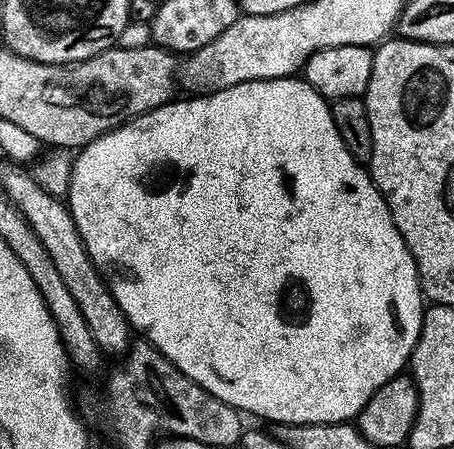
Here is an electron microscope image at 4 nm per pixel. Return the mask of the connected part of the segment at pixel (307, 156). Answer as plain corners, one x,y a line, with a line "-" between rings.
286,78
286,79
284,79
284,80
252,80
252,81
251,81
251,82
243,82
243,83
242,83
242,84
236,84
236,85
235,85
235,86
231,86
231,87
230,87
230,88
228,88
228,89
227,89
227,90
219,90
219,91
218,91
218,92
211,92
211,93
208,93
208,94
197,94
197,95
194,95
194,96
193,96
193,97
192,97
192,98
185,98
185,99
189,99
189,100
180,100
180,98
177,98
177,99
174,99
174,100
173,100
173,101
172,101
172,102
170,102
170,103
168,103
168,104
164,104
164,105
163,105
163,106
159,106
159,107
158,107
158,108
152,108
152,109
151,109
151,110
150,110
150,111
149,111
149,112
145,112
145,113
144,113
144,114
142,114
142,115
141,115
141,116
136,116
136,118
135,118
135,119
134,119
134,120
128,120
128,122
126,122
126,123
125,123
125,124
121,124
121,125
120,125
120,126
118,126
118,127
117,127
117,128
114,128
114,129
113,129
113,131
111,131
111,132
108,132
108,133
107,133
107,134
103,134
103,135
102,135
102,136
100,136
100,137
99,137
99,138
95,138
95,139
94,139
94,140
92,140
92,142
91,142
91,143
89,143
89,144
87,144
87,145
85,145
85,147
84,147
84,148
82,148
82,149
80,149
80,151
78,151
78,152
77,152
77,153
76,153
76,156
77,156
77,160
76,160
76,156
75,156
75,159
74,159
74,160
73,160
73,161
72,161
72,164
71,164
71,171
70,171
70,173
69,173
69,190
68,190
68,193
67,193
67,207
68,207
68,210
69,210
69,212
70,212
70,213
71,213
71,214
72,214
72,215
73,215
73,221
74,221
74,222
75,222
75,226
76,226
76,227
77,227
77,229
78,229
78,230
79,230
79,234
80,234
80,235
81,235
81,237
82,237
82,238
83,238
83,246
84,246
84,247
85,247
85,249
86,249
86,250
87,250
87,254
91,254
91,258
92,258
92,259
93,259
93,264
94,264
94,266
95,266
95,267
96,267
96,268
97,268
97,271
98,271
98,272
100,272
100,273
101,273
101,275
102,275
102,276
104,276
104,277
105,277
105,283
106,283
106,284
108,284
108,286
109,286
109,289
110,289
110,290
111,290
111,294
112,294
112,295
113,295
113,297
114,297
114,298
115,298
115,302
119,302
119,306
120,306
120,307
121,307
121,309
122,309
122,310
123,310
123,314
124,314
124,315
125,315
125,317
127,317
127,318
128,318
128,319
129,319
129,326
130,326
130,329
133,329
133,330
136,330
136,331
137,331
137,328
138,328
138,330
139,330
139,331
141,331
141,333
140,333
140,335
141,335
141,336
142,336
142,337
144,337
144,339
146,339
146,340
148,340
148,341
149,341
149,343
150,343
150,344
154,344
154,345
155,345
155,347
156,347
156,348
157,348
157,349
158,349
158,350
160,350
160,352
161,352
161,353
162,353
162,354
164,354
164,355
165,355
165,357
167,357
167,359
169,359
169,361
171,361
171,362
172,362
172,364
173,364
173,365
175,365
175,366
176,366
176,367
177,367
177,368
178,368
178,369
179,369
179,371
181,371
181,372
182,372
182,373
183,373
183,374
187,374
187,378
191,378
191,379
192,379
192,380
194,380
194,381
195,381
195,383
196,383
196,384
198,384
198,385
199,385
199,386
203,386
203,390
207,390
207,391
208,391
208,392
210,392
210,393
211,393
211,394
215,394
215,398
219,398
219,399
220,399
220,400
222,400
222,401
223,401
223,402
227,402
227,403
228,403
228,404
229,404
229,405
231,405
231,406
232,406
232,408
235,408
235,409
237,409
237,411
238,411
238,412
240,412
240,413
242,413
242,414
248,414
248,412
250,412
250,414
251,414
251,415
253,415
253,416
262,416
262,418
263,418
263,419
265,419
265,420
269,420
269,421
268,421
268,422
272,422
272,423
273,423
273,424
309,424
309,423
343,423
343,422
349,422
349,421
352,421
352,420
353,420
353,419
354,419
354,418
356,418
356,417
357,417
357,415
359,415
359,414
360,414
360,412
361,412
361,411
362,411
362,410
363,410
363,406
367,406
367,402
368,402
368,401
369,401
369,399
370,399
370,398
371,398
371,394
375,394
375,390
379,390
379,386
383,386
383,382
387,382
387,381
388,381
388,380
390,380
390,379
391,379
391,378
395,378
395,377
396,377
396,376
399,376
399,375
402,375
402,373
404,373
404,372
405,372
405,371
406,371
406,368
407,368
407,365
408,365
408,362
409,362
409,355
410,355
410,354
412,354
412,352
413,352
413,348
414,348
414,347
415,347
415,345
417,345
417,339
418,339
418,338
419,338
419,334
420,334
420,333
421,333
421,317
422,317
422,315
423,315
423,293
422,293
422,290
421,290
421,283
420,283
420,282
419,282
419,278
418,278
418,277
417,277
417,263
416,263
416,262
415,262
415,258
411,258
411,250
407,250
407,246
406,246
406,245
405,245
405,243
404,243
404,242
403,242
403,234
399,234
399,230
398,230
398,229
397,229
397,227
396,227
396,226
395,226
395,222
394,222
394,221
393,221
393,219
392,219
392,218
391,218
391,210
390,210
390,209
389,209
389,207
388,207
388,206
387,206
387,202
386,202
386,201
385,201
385,199
384,199
384,198
383,198
383,194
382,194
382,193
381,193
381,191
379,191
379,189
377,189
377,187
376,187
376,186
375,186
375,182
374,182
374,181
373,181
373,177
372,177
372,176
370,176
370,175
369,175
369,173
368,173
368,171
366,171
366,169
365,169
365,168
364,168
364,167
362,167
362,165
360,165
360,164
358,164
358,162
357,162
357,159
355,159
355,157
354,157
354,156
353,156
353,155
352,155
352,154
351,154
351,150
347,150
347,146
343,146
343,138
339,138
339,130
335,130
335,122
334,122
334,121
333,121
333,109
332,109
332,107
331,107
331,104
330,104
330,101
328,101
328,100
326,100
326,99
325,99
325,97
324,97
324,96
321,96
321,95
320,95
320,94
318,94
318,93
317,93
317,92
316,92
316,91
315,91
315,90
314,90
314,88
312,88
312,87
311,87
311,85
309,85
309,84
306,84
306,83
305,83
305,81
304,81
304,79
301,79
301,78

